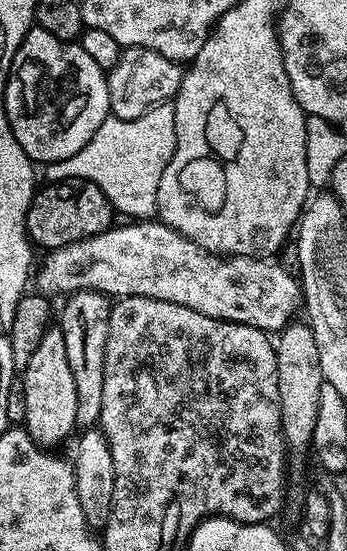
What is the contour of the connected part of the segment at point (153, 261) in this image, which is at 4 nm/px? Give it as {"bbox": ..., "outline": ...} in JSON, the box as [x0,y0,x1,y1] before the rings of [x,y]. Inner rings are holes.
{"bbox":[34,218,302,334],"outline":[[[149,218],[141,220],[139,222],[120,222],[115,226],[107,228],[105,232],[99,232],[94,234],[90,238],[82,238],[78,242],[70,242],[66,246],[61,248],[53,248],[47,253],[48,256],[44,261],[39,264],[34,272],[34,288],[39,295],[47,296],[49,298],[67,298],[72,295],[73,292],[79,292],[81,290],[91,290],[93,292],[103,292],[105,296],[109,298],[119,298],[122,296],[145,296],[146,298],[154,298],[155,300],[165,300],[166,302],[174,302],[178,306],[186,306],[190,310],[198,310],[202,314],[206,314],[210,318],[215,320],[228,320],[232,324],[245,324],[246,326],[254,326],[260,328],[263,332],[269,334],[279,333],[281,328],[285,328],[286,325],[293,323],[296,311],[301,311],[302,308],[302,288],[298,283],[297,277],[292,276],[283,268],[280,264],[275,264],[275,259],[261,258],[259,256],[222,256],[214,252],[208,252],[202,246],[198,246],[190,238],[186,238],[182,234],[178,234],[174,231],[170,225],[157,222],[155,219]]]}

